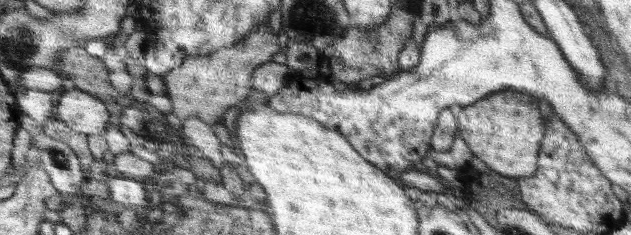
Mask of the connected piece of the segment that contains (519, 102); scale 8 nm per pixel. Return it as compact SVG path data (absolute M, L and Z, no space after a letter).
M503 89L483 100L462 107L458 129L469 149L483 163L497 173L515 177L531 177L540 169L545 130L549 123L541 115L540 103L533 93Z

